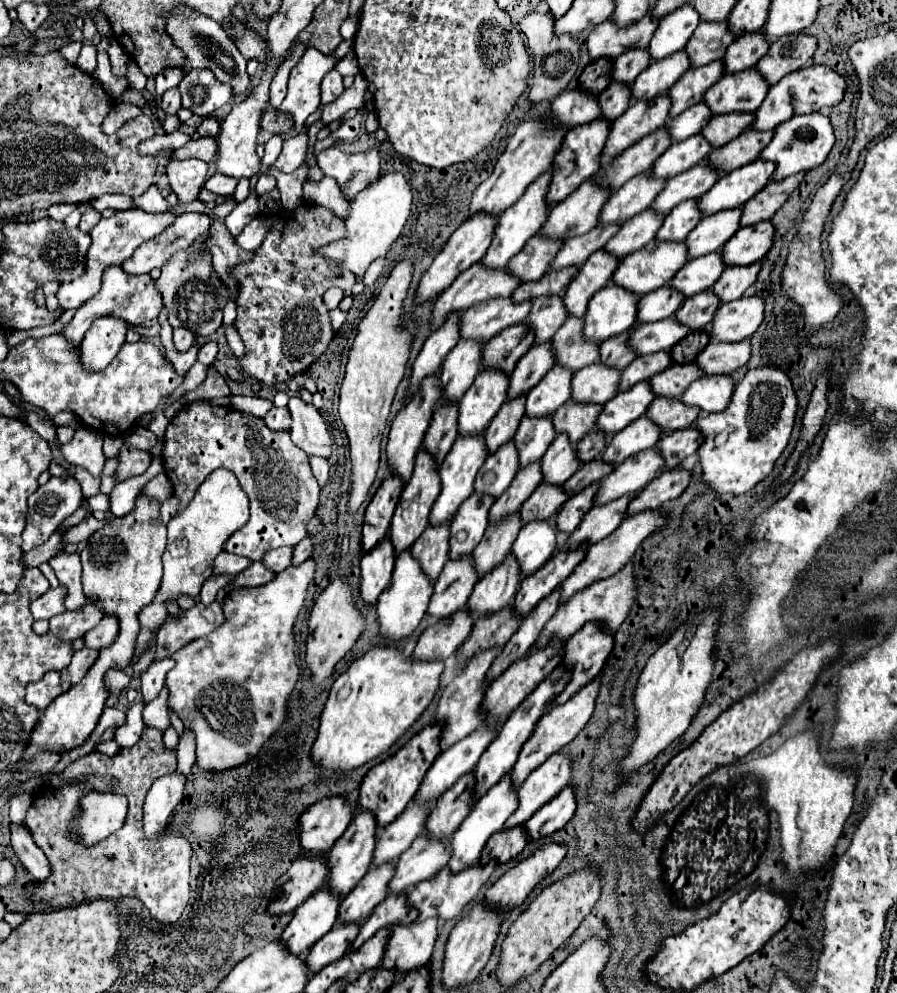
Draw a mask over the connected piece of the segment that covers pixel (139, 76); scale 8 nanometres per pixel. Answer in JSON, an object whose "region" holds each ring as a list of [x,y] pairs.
{"region":[[[127,64],[127,74],[126,77],[130,83],[130,86],[140,92],[143,92],[143,90],[146,87],[147,78],[136,68],[136,64]]]}

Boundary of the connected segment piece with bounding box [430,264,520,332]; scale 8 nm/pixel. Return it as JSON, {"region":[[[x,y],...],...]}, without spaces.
{"region":[[[474,264],[470,266],[466,272],[462,272],[458,276],[458,280],[454,280],[454,284],[450,288],[446,288],[438,300],[434,302],[434,308],[432,308],[432,318],[430,318],[430,330],[438,330],[448,314],[452,312],[464,312],[468,310],[470,306],[474,304],[480,304],[480,302],[486,302],[486,300],[492,300],[492,298],[508,298],[516,288],[518,288],[518,280],[516,276],[508,276],[508,272],[504,272],[504,268],[500,272],[484,272],[484,266],[482,264]]]}

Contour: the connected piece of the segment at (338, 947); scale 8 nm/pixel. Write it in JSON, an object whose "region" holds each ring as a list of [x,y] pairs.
{"region":[[[332,928],[324,938],[320,938],[310,950],[308,956],[304,960],[306,968],[314,974],[320,972],[322,968],[326,968],[328,964],[340,960],[344,956],[344,952],[348,950],[348,944],[352,944],[352,940],[356,938],[356,932],[360,928]]]}

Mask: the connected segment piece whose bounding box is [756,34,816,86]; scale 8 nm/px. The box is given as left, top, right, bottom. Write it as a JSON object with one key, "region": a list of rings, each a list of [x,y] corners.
{"region":[[[808,34],[782,36],[760,58],[760,64],[756,64],[756,70],[772,86],[780,82],[780,78],[784,78],[786,74],[804,66],[812,58],[814,50],[816,50],[816,38]]]}

